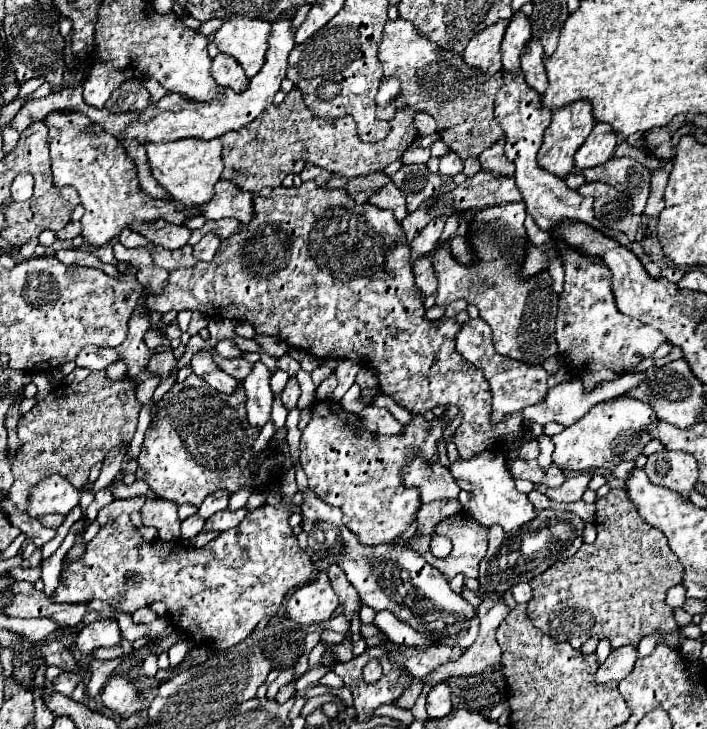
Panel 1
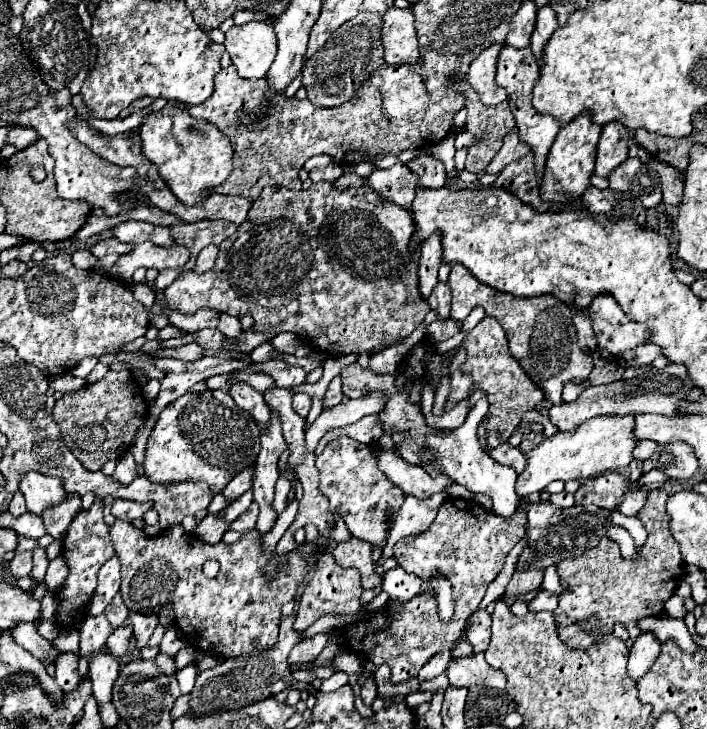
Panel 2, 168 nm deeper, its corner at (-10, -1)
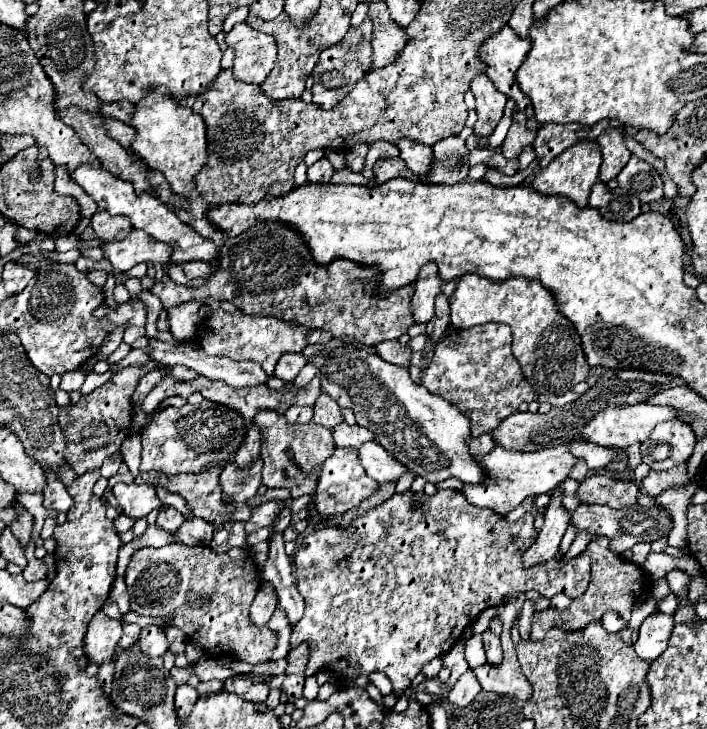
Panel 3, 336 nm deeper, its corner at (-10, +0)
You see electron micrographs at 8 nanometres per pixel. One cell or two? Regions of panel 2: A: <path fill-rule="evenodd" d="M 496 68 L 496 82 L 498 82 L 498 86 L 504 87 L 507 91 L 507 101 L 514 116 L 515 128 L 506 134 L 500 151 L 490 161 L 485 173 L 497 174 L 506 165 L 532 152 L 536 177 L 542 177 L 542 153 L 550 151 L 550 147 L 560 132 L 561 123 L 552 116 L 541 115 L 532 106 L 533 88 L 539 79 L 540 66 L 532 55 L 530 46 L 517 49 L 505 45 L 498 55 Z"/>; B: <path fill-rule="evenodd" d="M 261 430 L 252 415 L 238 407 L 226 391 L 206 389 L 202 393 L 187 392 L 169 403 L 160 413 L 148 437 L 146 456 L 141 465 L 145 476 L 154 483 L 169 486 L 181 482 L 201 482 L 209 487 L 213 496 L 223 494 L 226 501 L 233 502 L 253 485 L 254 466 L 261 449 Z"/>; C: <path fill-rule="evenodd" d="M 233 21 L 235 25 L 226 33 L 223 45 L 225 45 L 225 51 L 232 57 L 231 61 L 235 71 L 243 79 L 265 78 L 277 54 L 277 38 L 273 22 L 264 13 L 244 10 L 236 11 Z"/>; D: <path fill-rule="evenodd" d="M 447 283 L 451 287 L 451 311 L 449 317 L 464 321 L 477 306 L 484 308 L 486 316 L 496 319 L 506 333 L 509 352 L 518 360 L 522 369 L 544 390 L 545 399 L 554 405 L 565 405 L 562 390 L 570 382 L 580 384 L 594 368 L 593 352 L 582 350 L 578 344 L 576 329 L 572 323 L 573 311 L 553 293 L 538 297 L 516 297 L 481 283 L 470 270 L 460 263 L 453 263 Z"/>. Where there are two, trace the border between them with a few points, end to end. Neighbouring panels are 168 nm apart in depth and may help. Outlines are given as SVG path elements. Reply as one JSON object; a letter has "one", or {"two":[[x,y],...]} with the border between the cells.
{"A":{"two":[[515,127],[519,140],[528,147],[529,151]]},"B":{"two":[[253,467],[248,466],[236,474],[224,487],[223,493]]},"C":{"two":[[268,20],[249,20],[243,24],[235,24]]},"D":"one"}

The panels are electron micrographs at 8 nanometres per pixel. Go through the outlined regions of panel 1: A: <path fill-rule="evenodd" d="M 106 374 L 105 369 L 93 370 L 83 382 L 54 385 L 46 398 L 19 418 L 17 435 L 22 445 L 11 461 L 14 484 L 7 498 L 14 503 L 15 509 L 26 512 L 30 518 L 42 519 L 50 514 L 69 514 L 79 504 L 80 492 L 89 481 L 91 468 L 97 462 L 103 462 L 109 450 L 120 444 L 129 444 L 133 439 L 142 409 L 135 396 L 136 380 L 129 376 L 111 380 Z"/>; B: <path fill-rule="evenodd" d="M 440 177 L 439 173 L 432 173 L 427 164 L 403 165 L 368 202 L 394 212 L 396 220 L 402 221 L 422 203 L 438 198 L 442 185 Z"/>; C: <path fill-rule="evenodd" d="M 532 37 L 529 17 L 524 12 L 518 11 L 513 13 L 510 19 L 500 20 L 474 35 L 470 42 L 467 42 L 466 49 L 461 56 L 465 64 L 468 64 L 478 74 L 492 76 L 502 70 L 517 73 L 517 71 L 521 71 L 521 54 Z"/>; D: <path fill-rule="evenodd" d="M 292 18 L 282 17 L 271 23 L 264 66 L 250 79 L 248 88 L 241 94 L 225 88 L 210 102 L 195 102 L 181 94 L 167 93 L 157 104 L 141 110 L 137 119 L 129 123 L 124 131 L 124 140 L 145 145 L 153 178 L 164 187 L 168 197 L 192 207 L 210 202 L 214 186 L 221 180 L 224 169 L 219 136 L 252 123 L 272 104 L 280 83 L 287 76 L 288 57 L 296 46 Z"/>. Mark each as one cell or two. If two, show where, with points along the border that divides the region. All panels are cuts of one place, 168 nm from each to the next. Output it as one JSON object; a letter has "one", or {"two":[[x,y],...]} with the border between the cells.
{"A":{"two":[[80,490],[59,473],[51,473],[36,481],[29,488],[26,511]]},"B":{"two":[[390,180],[401,191],[406,209],[409,212]]},"C":{"two":[[509,19],[499,46],[502,69]]},"D":{"two":[[218,138],[181,137],[163,142],[147,141],[144,144]]}}

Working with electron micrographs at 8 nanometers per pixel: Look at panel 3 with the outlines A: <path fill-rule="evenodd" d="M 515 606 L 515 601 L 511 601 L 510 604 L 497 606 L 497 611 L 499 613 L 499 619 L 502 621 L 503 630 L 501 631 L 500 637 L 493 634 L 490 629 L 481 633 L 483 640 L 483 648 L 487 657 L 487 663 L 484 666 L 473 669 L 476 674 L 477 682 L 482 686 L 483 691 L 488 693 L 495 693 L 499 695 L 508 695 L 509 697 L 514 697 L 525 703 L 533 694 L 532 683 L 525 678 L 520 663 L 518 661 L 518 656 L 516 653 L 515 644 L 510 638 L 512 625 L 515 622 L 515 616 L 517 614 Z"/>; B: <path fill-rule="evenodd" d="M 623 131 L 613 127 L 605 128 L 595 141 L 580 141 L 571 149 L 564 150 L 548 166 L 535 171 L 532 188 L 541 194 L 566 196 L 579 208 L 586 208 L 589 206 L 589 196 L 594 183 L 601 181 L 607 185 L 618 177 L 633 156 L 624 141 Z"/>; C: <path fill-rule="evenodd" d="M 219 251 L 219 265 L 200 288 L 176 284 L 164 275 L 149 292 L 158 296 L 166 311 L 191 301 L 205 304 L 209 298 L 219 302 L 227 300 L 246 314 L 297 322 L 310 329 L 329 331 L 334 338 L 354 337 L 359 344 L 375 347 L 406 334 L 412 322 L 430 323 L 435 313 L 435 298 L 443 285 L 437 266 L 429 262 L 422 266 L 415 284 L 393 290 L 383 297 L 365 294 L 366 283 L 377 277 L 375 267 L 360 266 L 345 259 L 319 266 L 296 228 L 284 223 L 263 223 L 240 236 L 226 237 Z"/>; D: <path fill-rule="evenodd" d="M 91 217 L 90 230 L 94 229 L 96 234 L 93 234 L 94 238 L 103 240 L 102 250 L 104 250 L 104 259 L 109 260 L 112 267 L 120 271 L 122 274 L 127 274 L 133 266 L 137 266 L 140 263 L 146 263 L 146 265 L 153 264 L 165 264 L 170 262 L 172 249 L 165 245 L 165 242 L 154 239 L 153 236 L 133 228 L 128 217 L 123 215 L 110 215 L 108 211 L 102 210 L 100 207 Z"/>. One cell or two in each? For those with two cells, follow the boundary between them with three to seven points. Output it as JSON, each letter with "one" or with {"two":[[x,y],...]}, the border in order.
{"A":{"two":[[500,637],[502,661],[497,665],[487,663]]},"B":{"two":[[595,140],[601,154],[601,163],[598,169],[599,180]]},"C":{"two":[[414,284],[409,302],[412,321]]},"D":{"two":[[133,229],[122,238],[103,242]]}}

